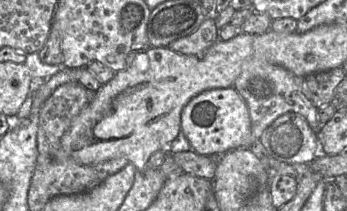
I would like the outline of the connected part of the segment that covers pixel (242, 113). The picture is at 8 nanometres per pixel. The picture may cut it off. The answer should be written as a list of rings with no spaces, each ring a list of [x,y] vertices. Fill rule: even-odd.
[[[217,88],[193,97],[181,112],[181,132],[188,139],[192,151],[206,156],[221,156],[235,149],[250,149],[263,160],[267,154],[260,144],[254,144],[248,106],[233,88]]]

